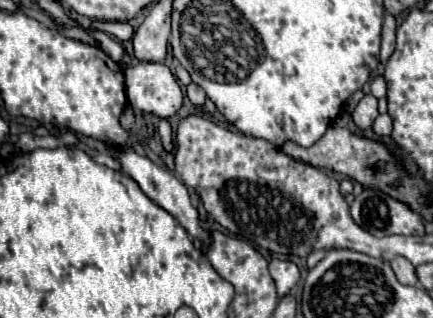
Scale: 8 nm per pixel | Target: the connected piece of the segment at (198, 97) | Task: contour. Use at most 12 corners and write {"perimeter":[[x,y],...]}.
{"perimeter":[[196,83],[186,87],[190,103],[202,107],[206,93]]}

